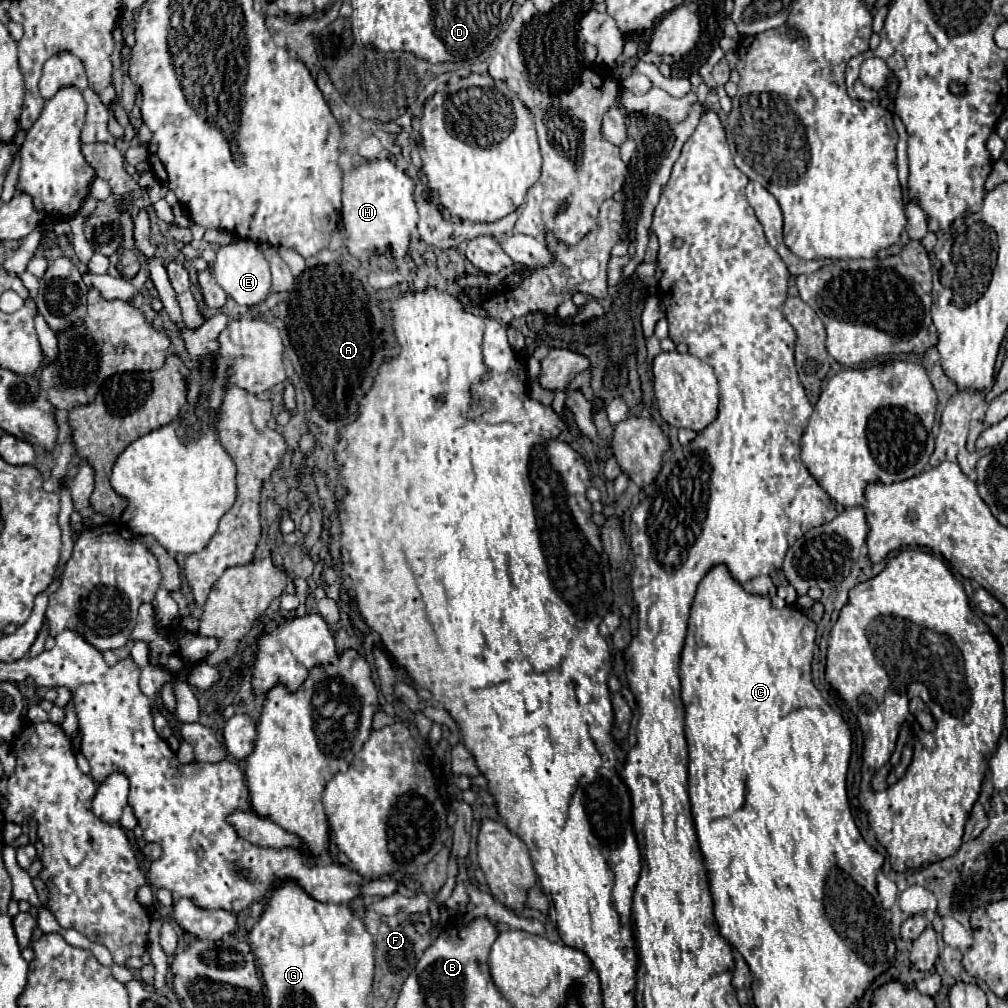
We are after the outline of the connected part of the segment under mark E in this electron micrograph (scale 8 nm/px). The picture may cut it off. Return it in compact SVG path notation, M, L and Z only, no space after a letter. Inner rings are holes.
M239 240L235 244L221 246L215 260L215 274L213 278L217 284L239 304L239 306L253 306L263 302L271 292L271 272L269 262L261 254L259 246L251 240Z

